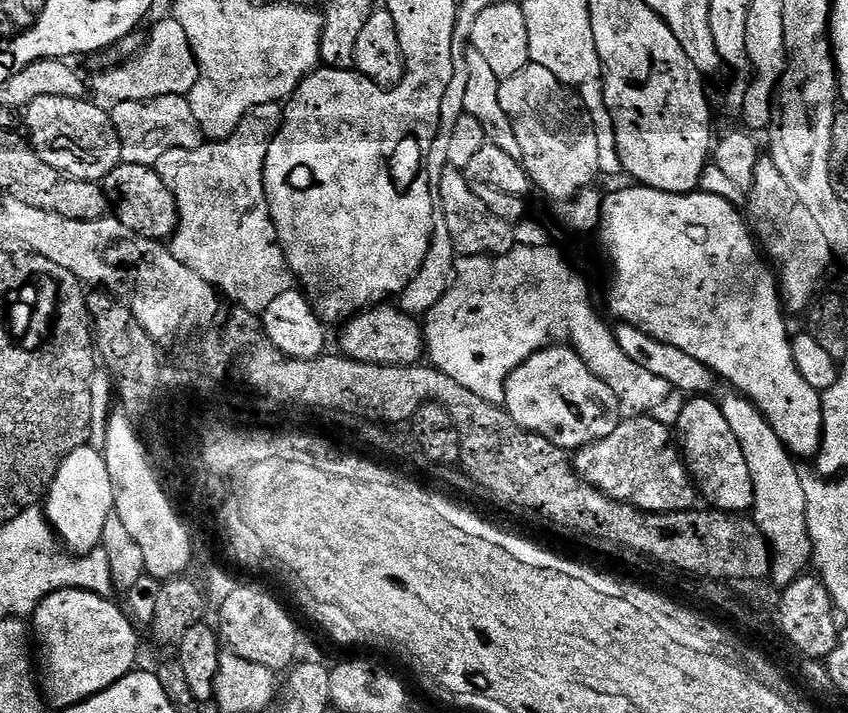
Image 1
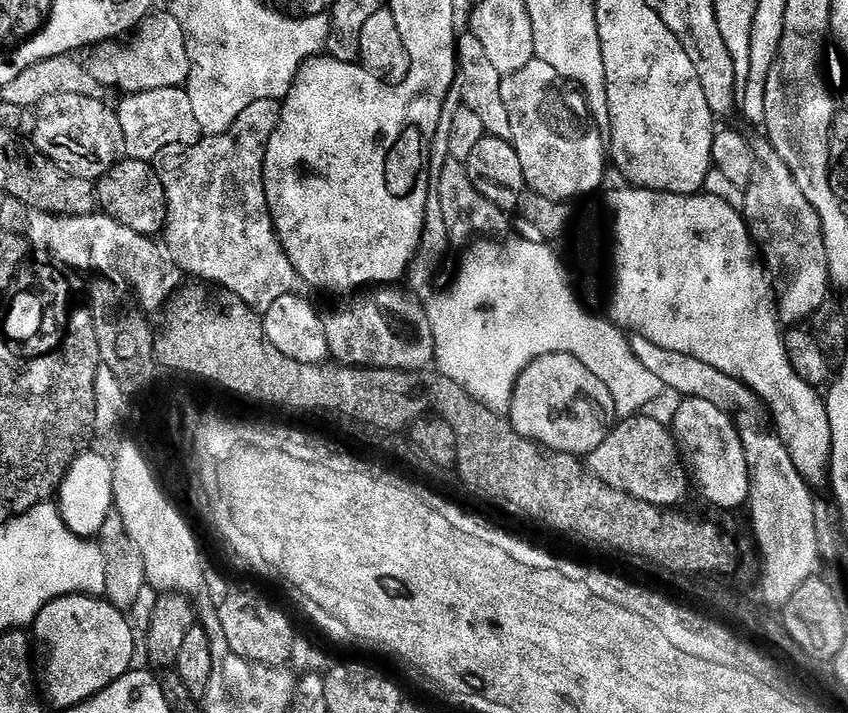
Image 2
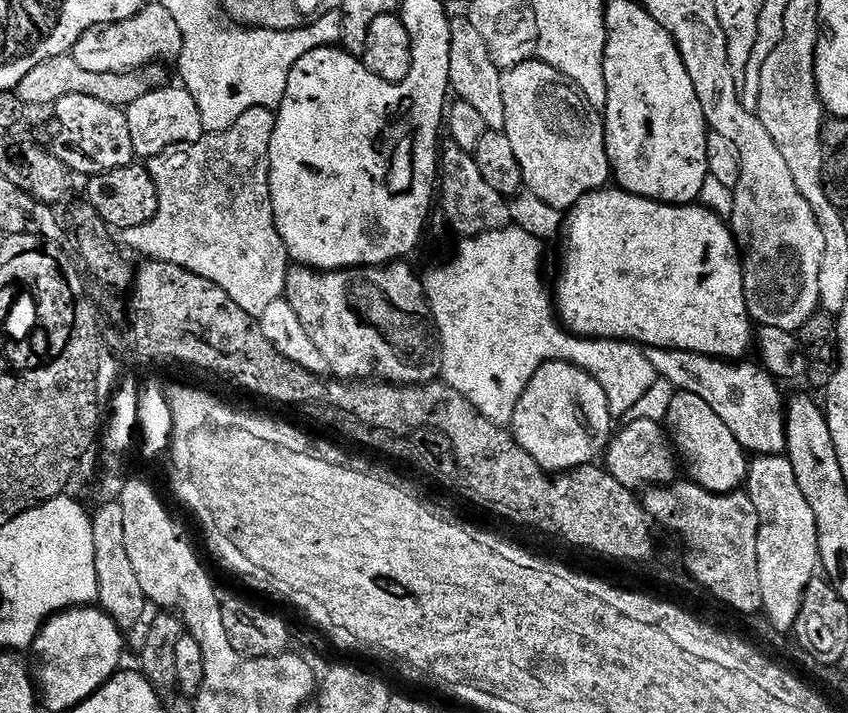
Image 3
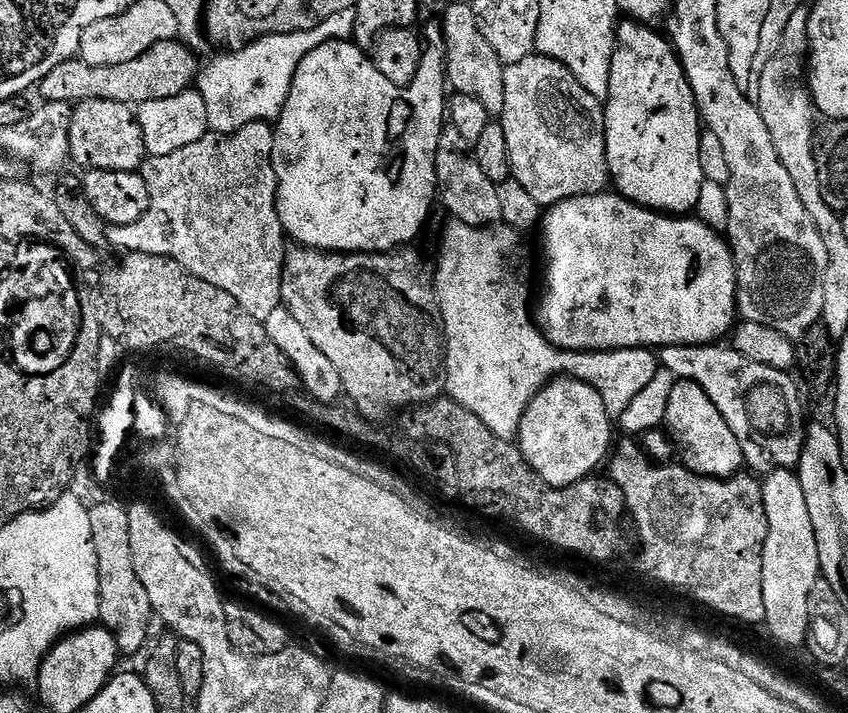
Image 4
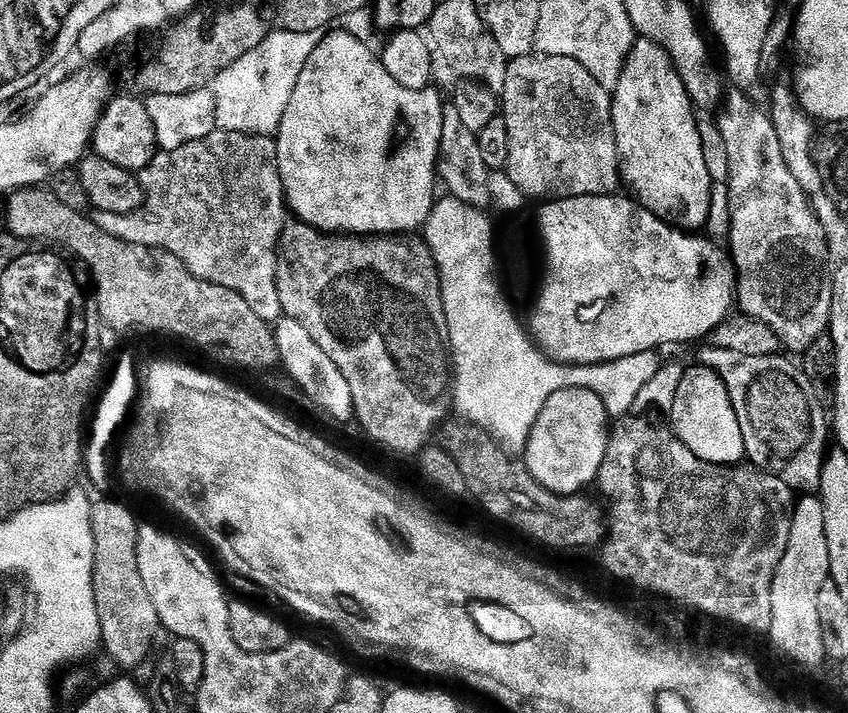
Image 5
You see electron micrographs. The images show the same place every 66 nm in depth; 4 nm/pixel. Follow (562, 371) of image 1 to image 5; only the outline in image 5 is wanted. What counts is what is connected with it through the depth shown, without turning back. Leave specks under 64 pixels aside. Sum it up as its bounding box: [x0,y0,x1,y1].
[522,388,610,496]

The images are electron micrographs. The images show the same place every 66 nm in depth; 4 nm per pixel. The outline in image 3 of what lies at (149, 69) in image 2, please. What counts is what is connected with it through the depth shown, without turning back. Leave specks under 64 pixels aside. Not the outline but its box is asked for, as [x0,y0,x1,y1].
[71,2,184,74]

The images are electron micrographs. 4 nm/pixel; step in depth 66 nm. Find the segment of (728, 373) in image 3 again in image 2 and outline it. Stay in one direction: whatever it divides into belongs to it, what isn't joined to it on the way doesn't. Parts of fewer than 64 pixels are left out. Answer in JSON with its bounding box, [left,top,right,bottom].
[632,336,758,412]

